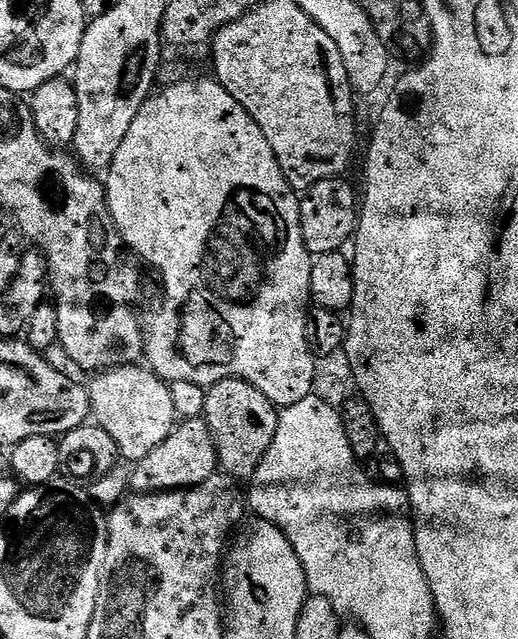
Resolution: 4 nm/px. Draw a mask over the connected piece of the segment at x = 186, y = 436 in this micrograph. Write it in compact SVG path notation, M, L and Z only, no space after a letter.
M203 419L184 420L177 423L172 432L162 442L162 446L154 446L146 458L135 461L130 468L130 488L136 494L151 494L153 492L178 492L181 488L197 488L205 484L217 475L218 461L216 459L216 448L213 446L212 435L208 431L208 425Z

